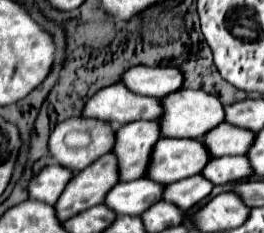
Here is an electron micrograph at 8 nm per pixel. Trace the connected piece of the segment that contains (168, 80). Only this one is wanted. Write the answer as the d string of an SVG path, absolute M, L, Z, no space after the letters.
M131 67L121 75L121 83L135 95L161 97L183 85L183 75L175 67Z

